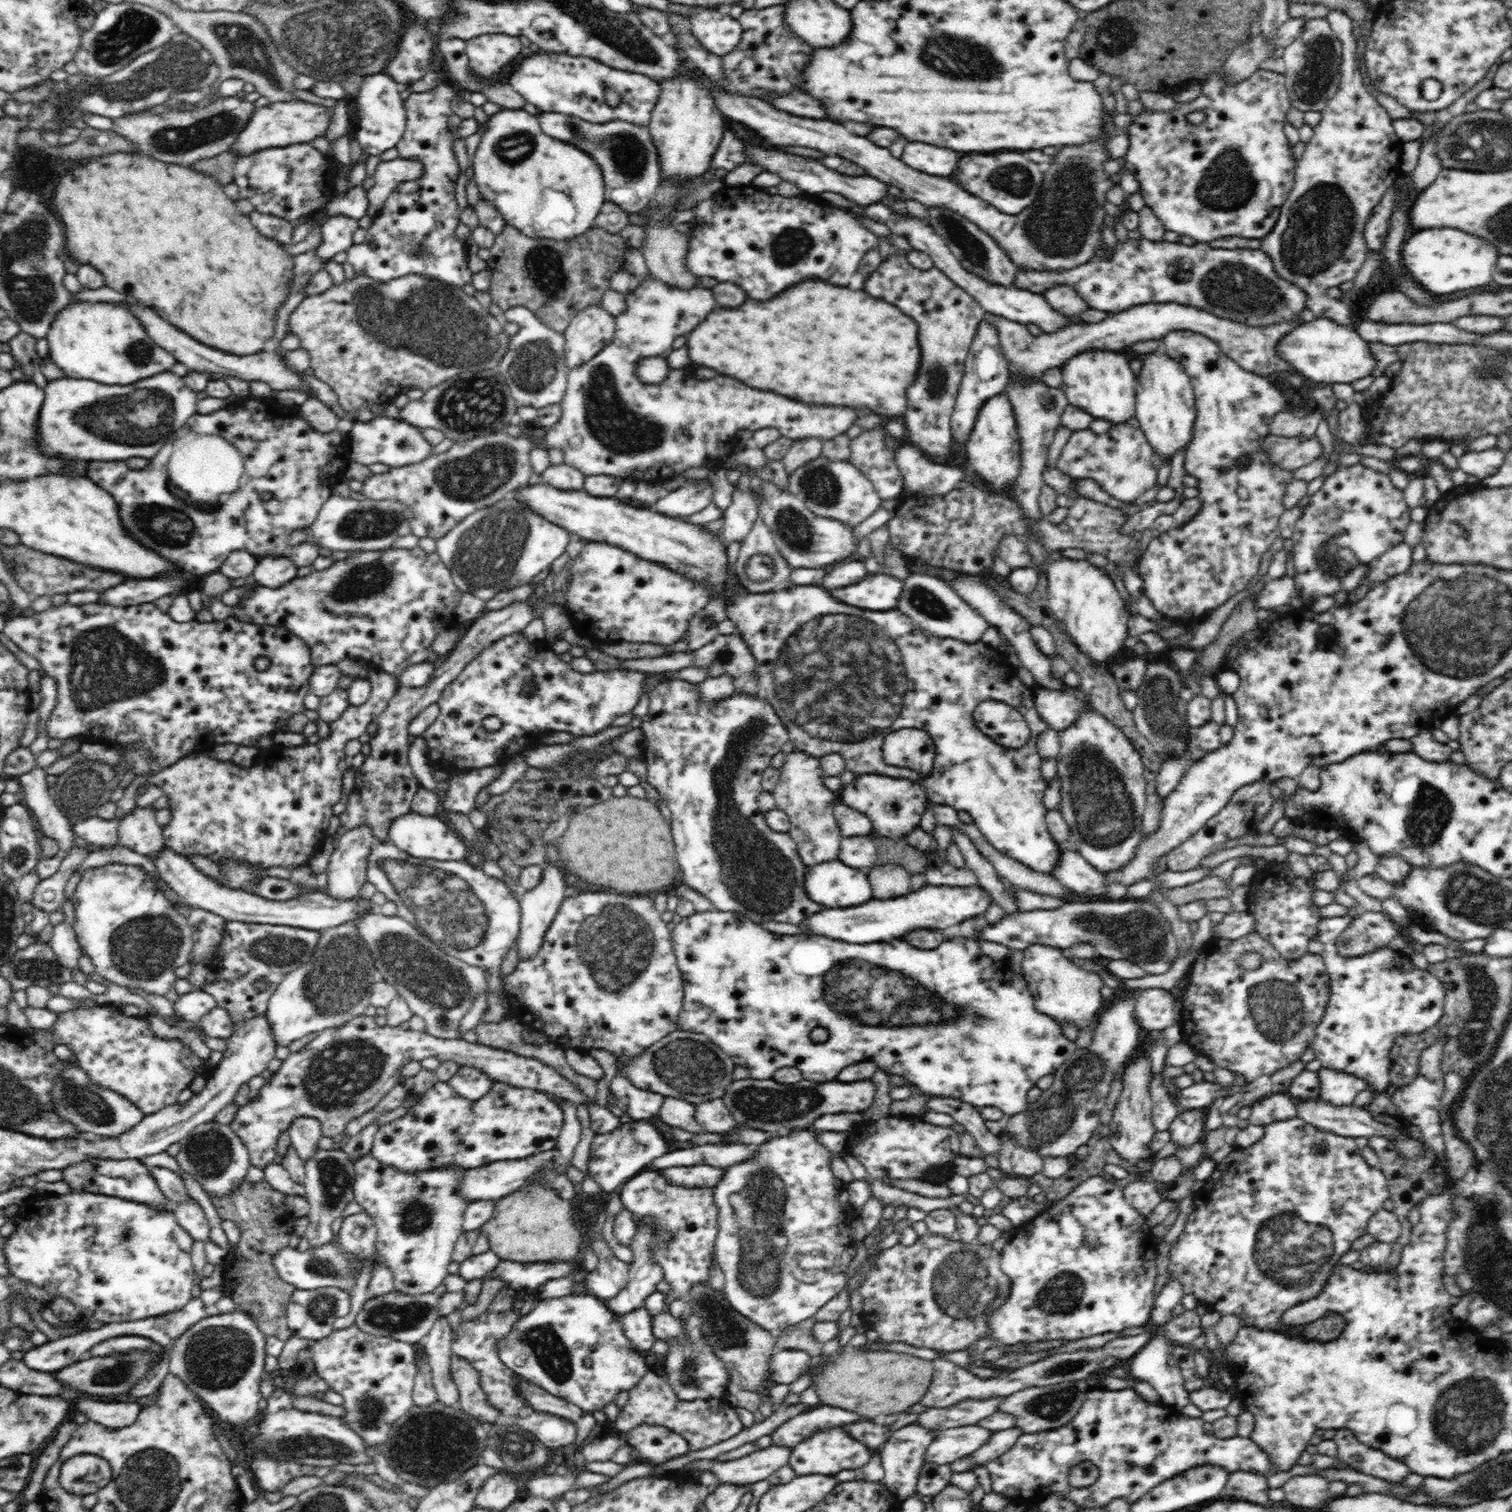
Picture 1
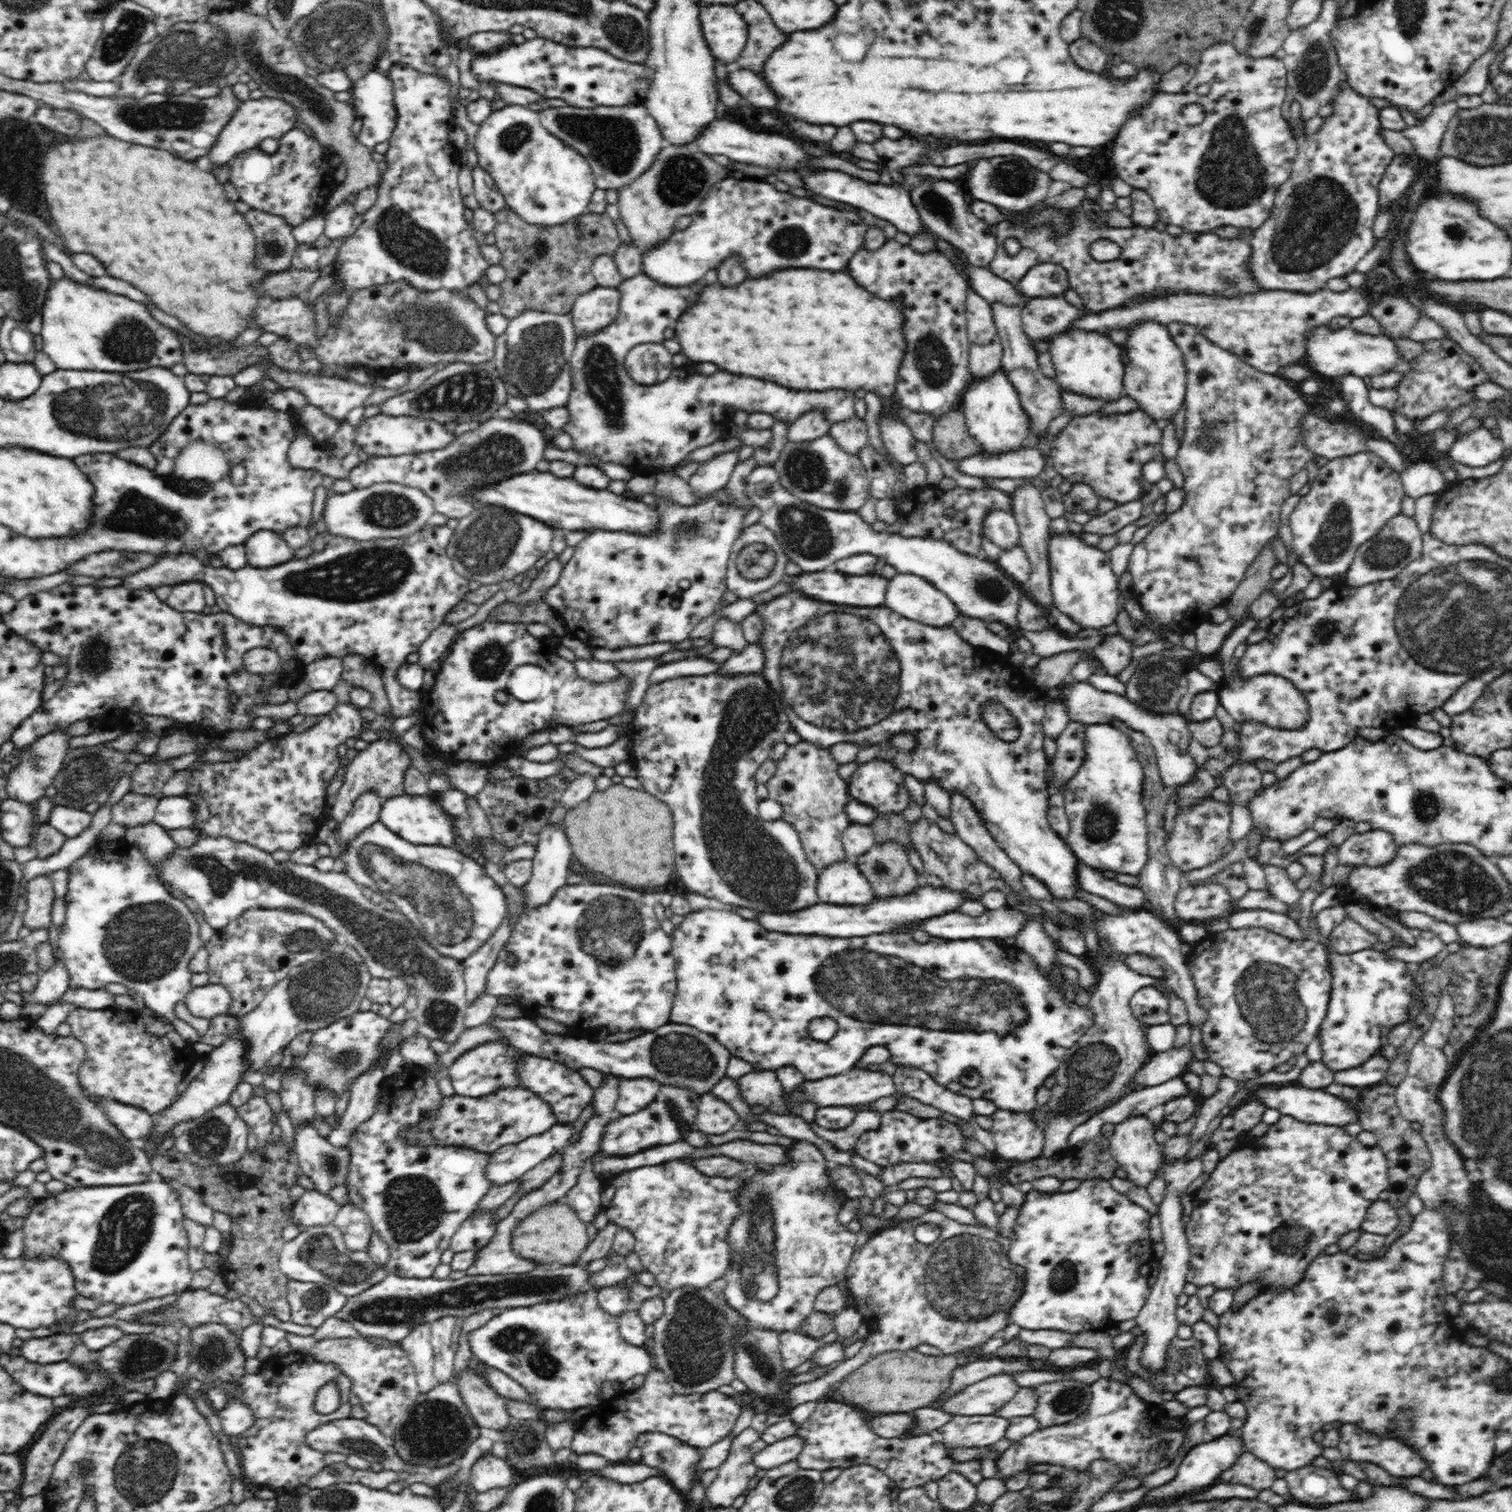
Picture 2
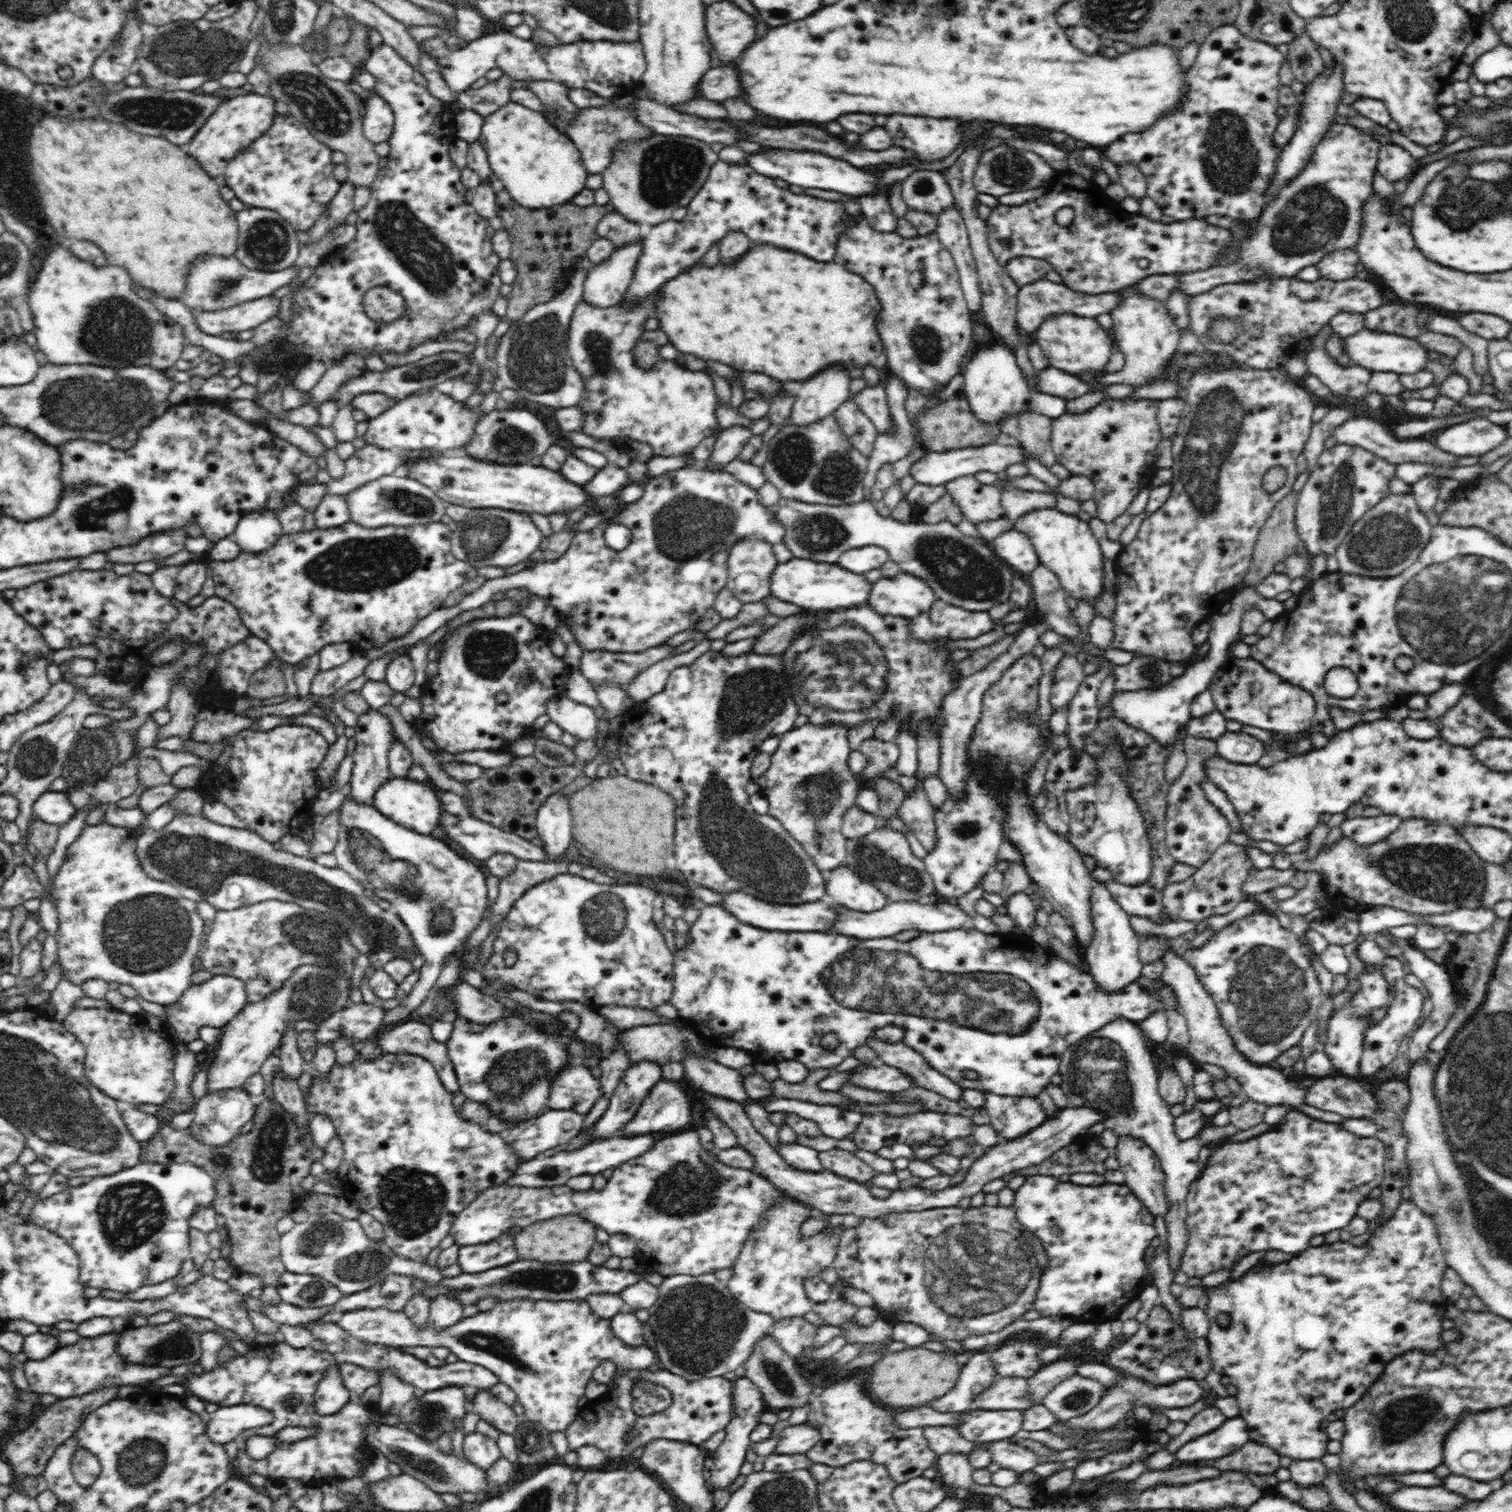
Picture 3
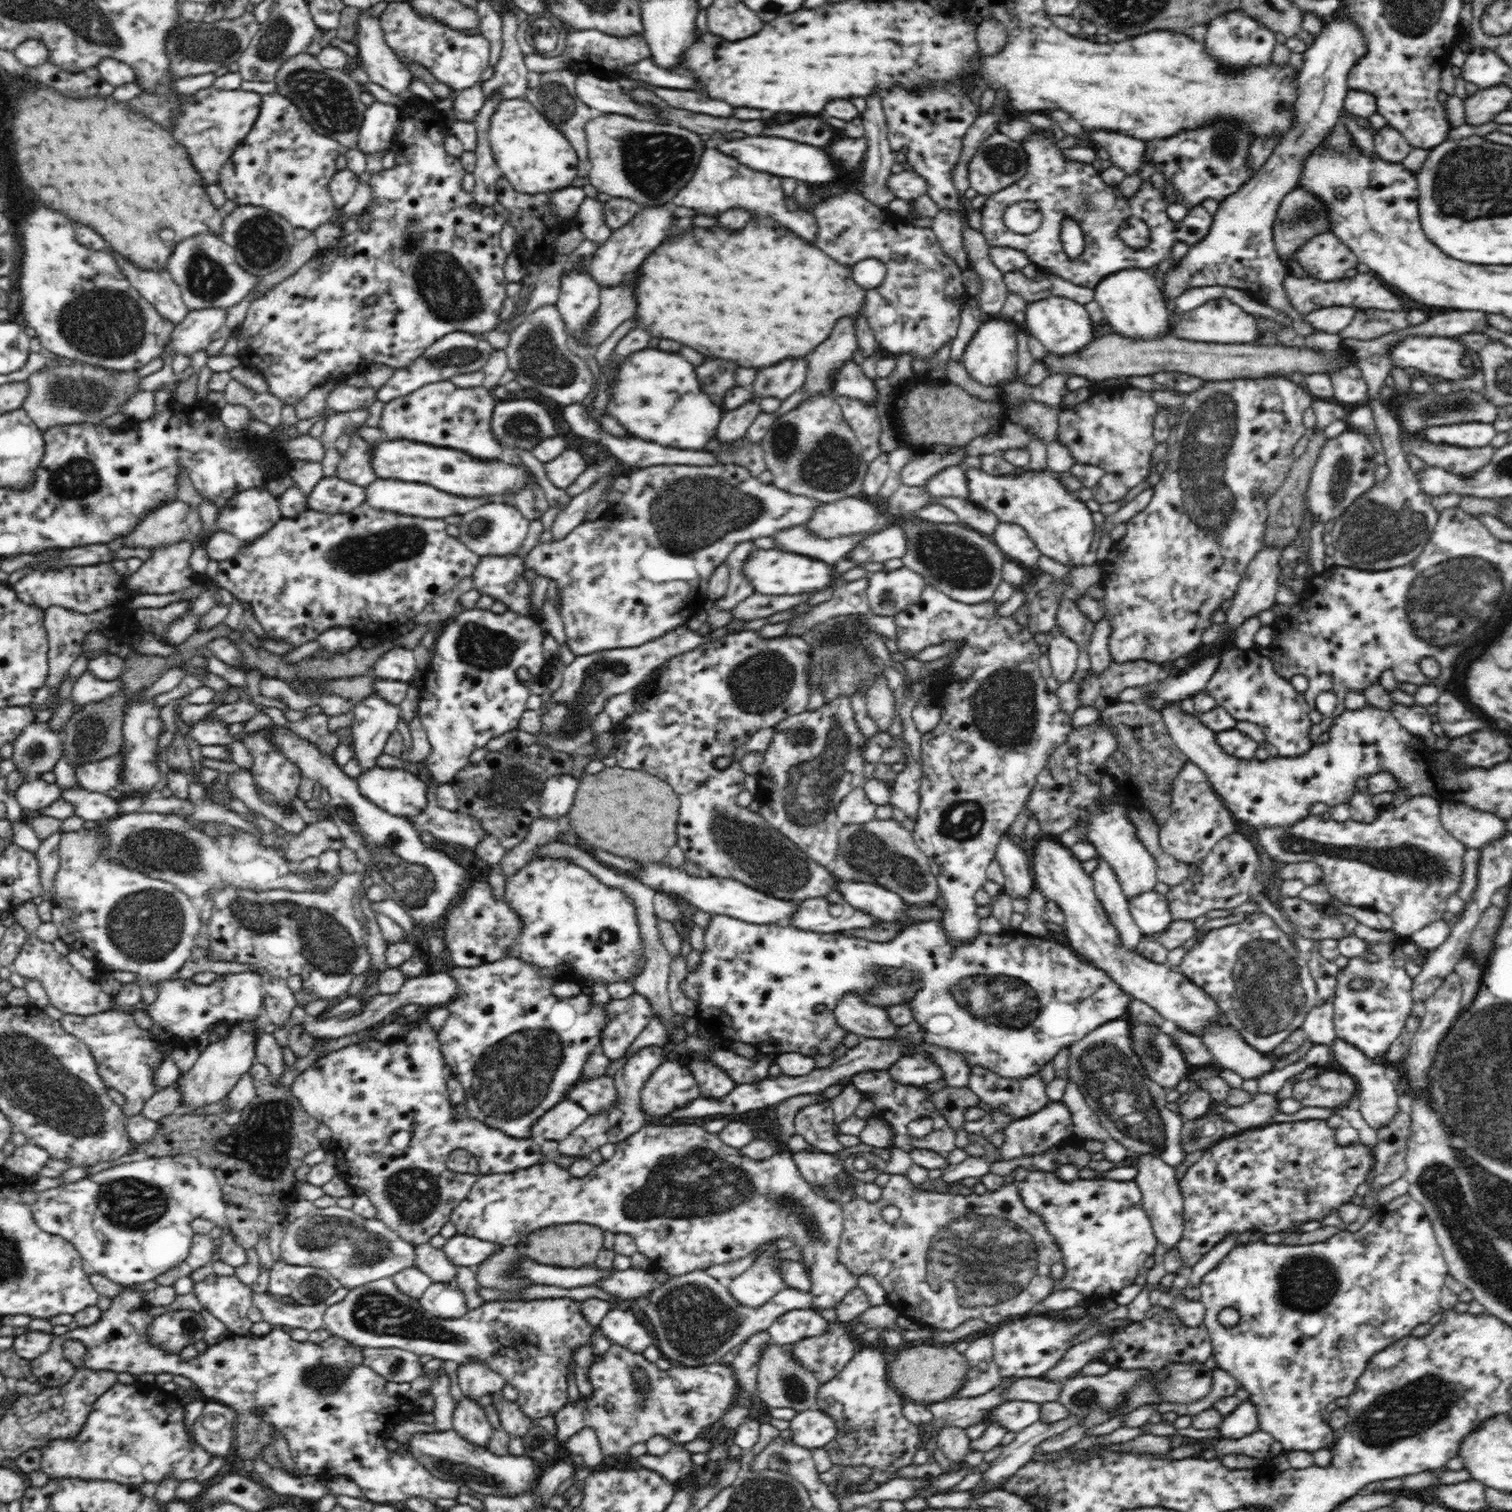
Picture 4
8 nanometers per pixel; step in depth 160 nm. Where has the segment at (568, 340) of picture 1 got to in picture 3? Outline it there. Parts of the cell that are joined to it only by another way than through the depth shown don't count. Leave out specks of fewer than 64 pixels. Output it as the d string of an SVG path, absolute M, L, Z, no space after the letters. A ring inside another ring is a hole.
M640 238L622 248L615 248L606 260L592 266L585 278L580 299L600 308L620 304L632 282L642 252L642 242L643 238Z

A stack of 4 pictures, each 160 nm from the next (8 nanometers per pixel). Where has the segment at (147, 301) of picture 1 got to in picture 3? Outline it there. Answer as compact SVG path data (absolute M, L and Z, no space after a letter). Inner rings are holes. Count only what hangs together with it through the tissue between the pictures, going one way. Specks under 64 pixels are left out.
M44 116L32 130L32 178L42 196L50 226L60 238L90 240L102 248L107 264L123 268L136 286L151 288L170 300L180 301L192 262L198 256L234 256L238 246L236 214L220 198L220 186L202 172L186 151L165 138L128 132L106 120L72 120Z

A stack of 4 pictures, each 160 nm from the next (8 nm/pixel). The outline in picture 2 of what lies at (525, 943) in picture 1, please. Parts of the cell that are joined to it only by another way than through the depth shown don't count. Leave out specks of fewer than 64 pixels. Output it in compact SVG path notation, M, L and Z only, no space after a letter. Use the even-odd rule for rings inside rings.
M546 822L539 835L539 842L533 859L533 870L529 882L523 887L526 898L523 900L523 907L536 909L541 905L548 905L556 892L566 885L572 862L572 844L568 841L564 826L549 825Z

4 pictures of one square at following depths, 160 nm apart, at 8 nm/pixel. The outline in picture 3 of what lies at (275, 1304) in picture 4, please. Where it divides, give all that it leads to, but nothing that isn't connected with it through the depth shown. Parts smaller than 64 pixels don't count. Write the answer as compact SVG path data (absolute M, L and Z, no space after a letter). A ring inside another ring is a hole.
M318 1320L305 1324L302 1328L308 1330L315 1339L319 1339L325 1343L327 1352L330 1352L334 1356L338 1365L347 1363L376 1371L393 1370L403 1382L408 1382L424 1392L440 1390L446 1388L446 1386L468 1386L475 1387L477 1390L488 1390L501 1382L499 1380L500 1376L496 1376L494 1372L491 1372L488 1368L484 1368L480 1364L470 1364L463 1362L463 1360L454 1362L454 1364L434 1363L432 1361L424 1362L412 1354L406 1354L398 1350L398 1348L386 1347L382 1344L371 1344L370 1342L360 1340L360 1338L356 1338L356 1336L352 1336L346 1330L340 1328L337 1323L321 1323Z

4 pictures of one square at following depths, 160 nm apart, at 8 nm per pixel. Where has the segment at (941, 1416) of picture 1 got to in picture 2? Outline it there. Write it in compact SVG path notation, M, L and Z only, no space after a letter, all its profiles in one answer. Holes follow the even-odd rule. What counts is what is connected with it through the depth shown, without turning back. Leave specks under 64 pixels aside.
M1001 1373L970 1384L946 1399L941 1409L952 1416L994 1415L1016 1396L1019 1388L1012 1374Z

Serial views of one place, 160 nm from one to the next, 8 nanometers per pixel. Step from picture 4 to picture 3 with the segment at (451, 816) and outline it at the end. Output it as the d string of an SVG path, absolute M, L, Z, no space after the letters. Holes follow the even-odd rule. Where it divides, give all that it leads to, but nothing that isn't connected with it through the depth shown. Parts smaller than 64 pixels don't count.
M462 815L460 818L456 825L444 829L445 840L460 844L470 858L486 861L489 857L502 853L512 854L517 860L526 862L550 861L546 851L516 834L505 832L472 816Z

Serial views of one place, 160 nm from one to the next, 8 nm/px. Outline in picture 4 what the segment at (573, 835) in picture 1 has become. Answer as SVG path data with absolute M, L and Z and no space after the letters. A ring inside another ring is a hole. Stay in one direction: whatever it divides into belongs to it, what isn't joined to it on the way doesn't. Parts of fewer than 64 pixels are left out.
M615 766L596 774L584 774L579 779L568 815L573 832L584 844L600 846L644 865L664 860L672 844L677 844L679 808L680 799L667 782L642 770Z

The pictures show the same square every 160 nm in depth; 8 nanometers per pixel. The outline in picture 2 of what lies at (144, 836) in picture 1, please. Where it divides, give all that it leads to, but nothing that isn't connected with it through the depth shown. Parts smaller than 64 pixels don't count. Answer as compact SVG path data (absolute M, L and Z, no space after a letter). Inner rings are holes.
M128 792L111 808L112 821L124 829L148 825L155 821L158 802L154 795Z

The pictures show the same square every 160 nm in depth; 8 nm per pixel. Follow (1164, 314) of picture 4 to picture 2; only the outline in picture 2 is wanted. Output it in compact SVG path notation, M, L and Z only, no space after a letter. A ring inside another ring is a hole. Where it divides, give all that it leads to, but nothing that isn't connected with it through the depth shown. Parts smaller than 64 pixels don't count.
M1138 322L1128 328L1128 341L1124 344L1124 356L1130 362L1125 365L1125 395L1138 402L1139 410L1144 411L1150 419L1154 419L1162 428L1170 423L1178 410L1185 404L1187 392L1187 371L1183 355L1170 330L1157 322Z

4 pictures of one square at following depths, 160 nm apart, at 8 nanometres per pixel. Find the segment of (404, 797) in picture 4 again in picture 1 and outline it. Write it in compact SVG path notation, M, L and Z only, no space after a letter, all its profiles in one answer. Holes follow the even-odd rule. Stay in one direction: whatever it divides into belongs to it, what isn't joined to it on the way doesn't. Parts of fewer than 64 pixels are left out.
M408 812L398 816L391 824L389 839L396 847L414 858L433 859L436 861L464 861L467 858L468 847L456 836L457 832L450 830L442 820L436 816L424 816L417 812Z

